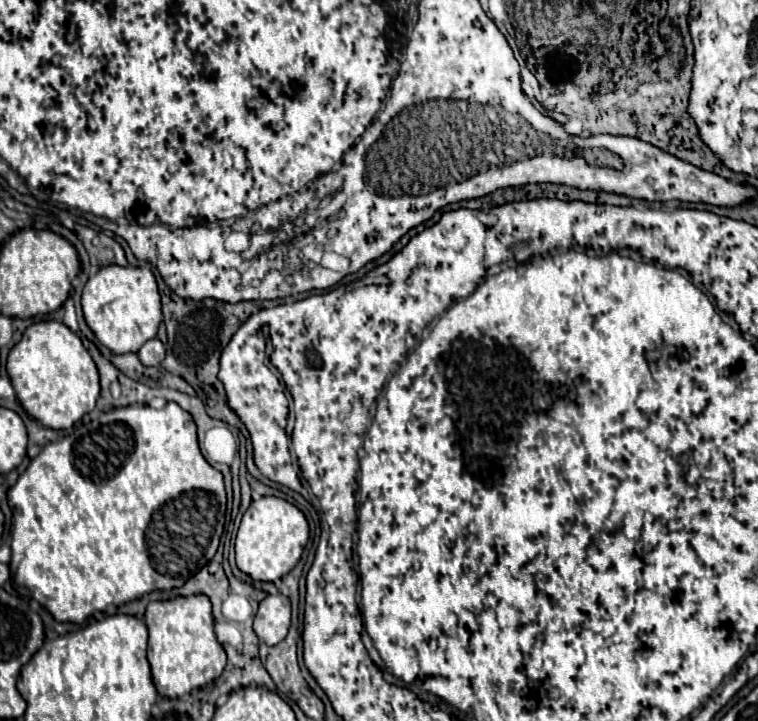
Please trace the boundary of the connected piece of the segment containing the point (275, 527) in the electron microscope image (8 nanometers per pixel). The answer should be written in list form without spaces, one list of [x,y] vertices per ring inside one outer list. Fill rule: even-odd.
[[[274,496],[258,498],[244,512],[236,534],[236,566],[252,580],[276,582],[300,562],[308,532],[308,522],[296,506]]]

